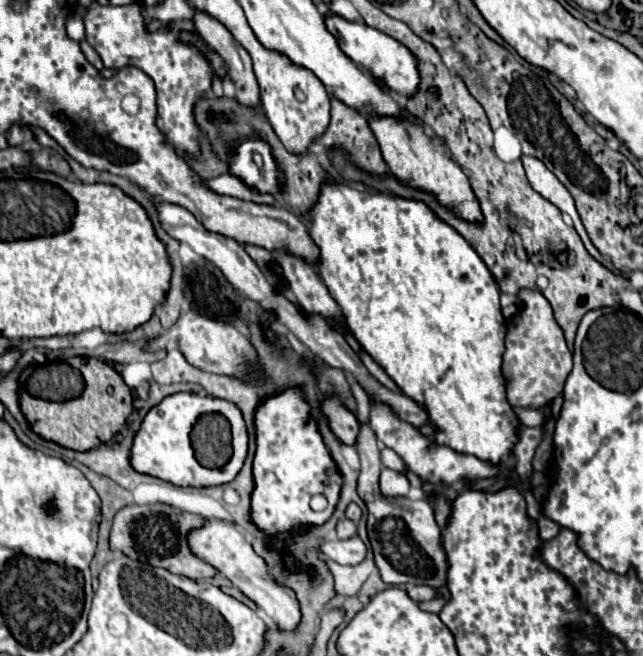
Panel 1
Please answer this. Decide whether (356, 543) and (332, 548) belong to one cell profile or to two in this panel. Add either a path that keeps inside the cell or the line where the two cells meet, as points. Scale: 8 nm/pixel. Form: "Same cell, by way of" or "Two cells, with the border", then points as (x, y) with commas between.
Same cell, by way of (344, 544)

